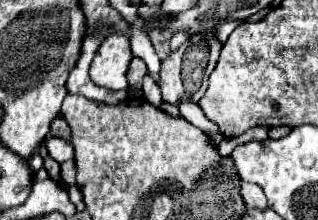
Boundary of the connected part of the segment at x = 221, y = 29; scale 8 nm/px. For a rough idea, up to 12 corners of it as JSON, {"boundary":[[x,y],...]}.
{"boundary":[[236,20],[219,24],[214,33],[223,45],[237,26],[245,20]]}

